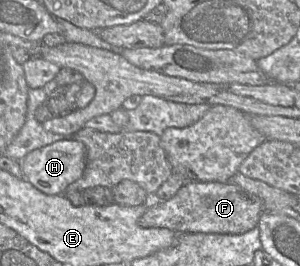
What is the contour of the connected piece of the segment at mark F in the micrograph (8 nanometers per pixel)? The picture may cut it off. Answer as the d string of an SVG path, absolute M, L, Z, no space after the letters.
M186 181L171 199L150 207L139 219L143 228L168 228L177 233L243 234L258 225L263 201L231 182Z

